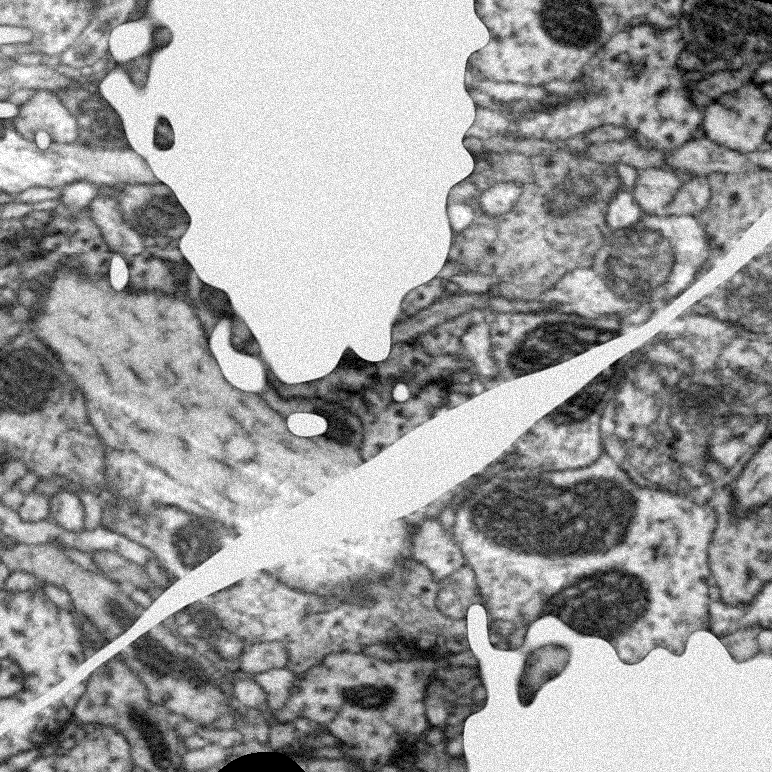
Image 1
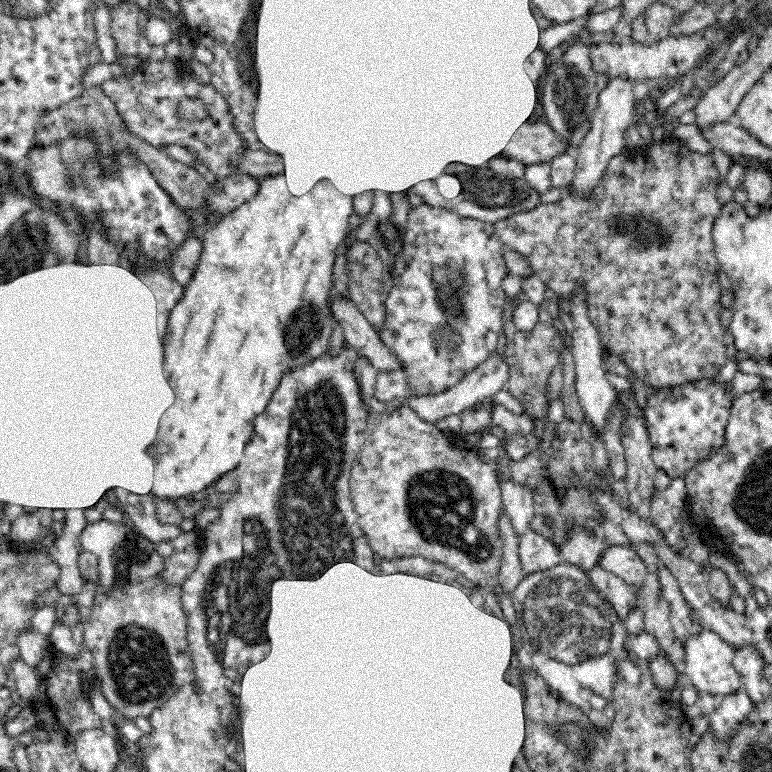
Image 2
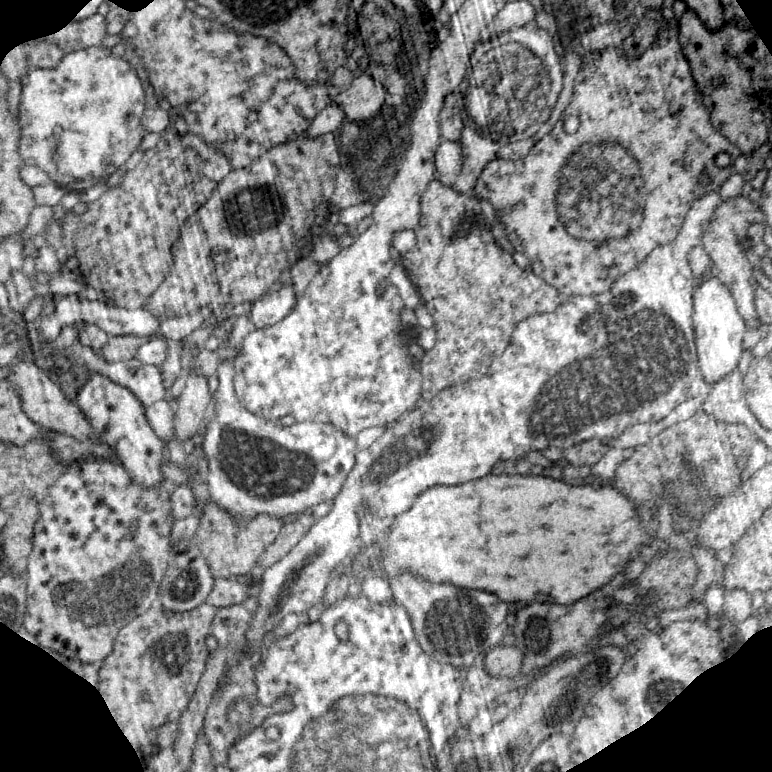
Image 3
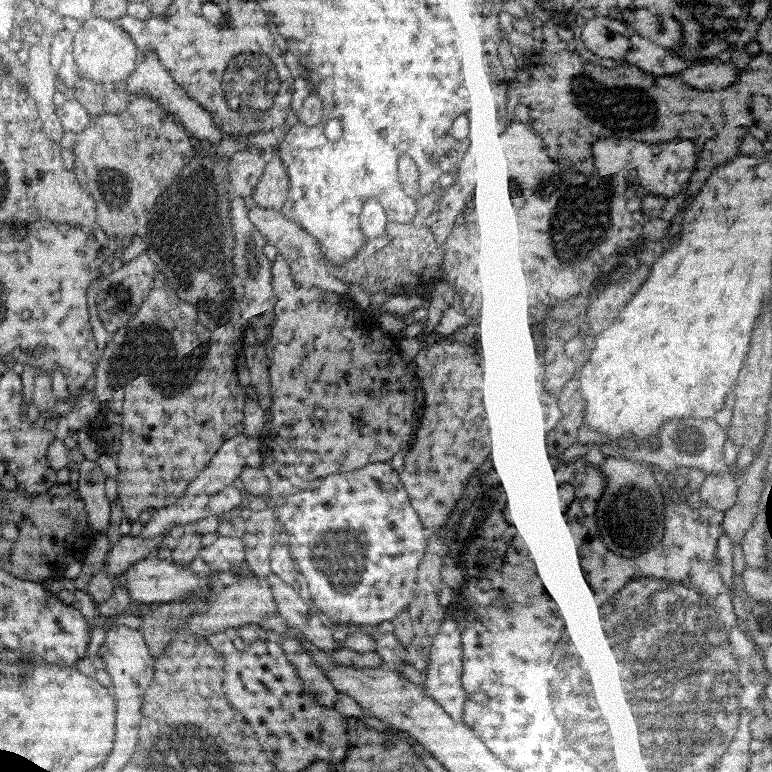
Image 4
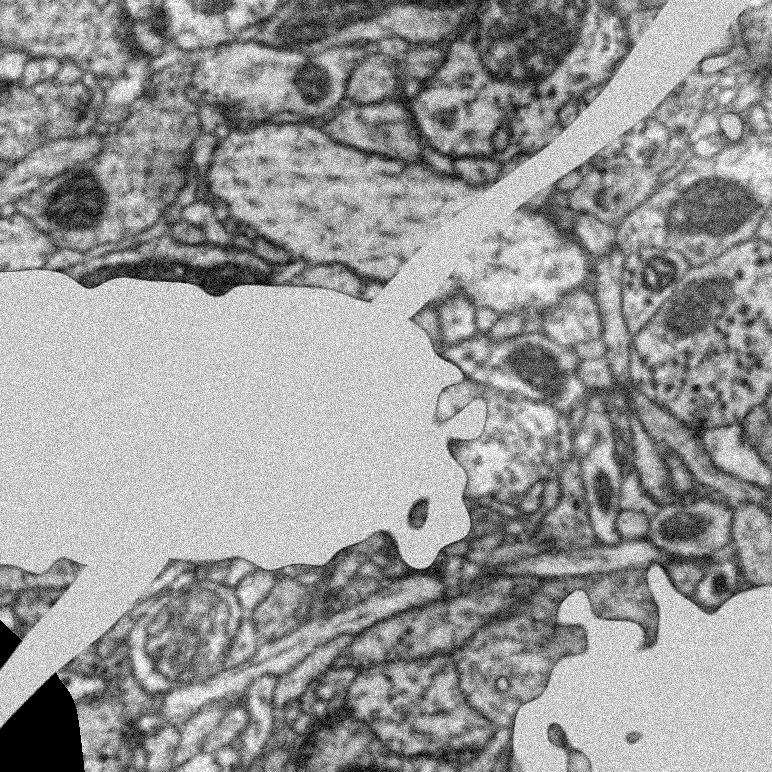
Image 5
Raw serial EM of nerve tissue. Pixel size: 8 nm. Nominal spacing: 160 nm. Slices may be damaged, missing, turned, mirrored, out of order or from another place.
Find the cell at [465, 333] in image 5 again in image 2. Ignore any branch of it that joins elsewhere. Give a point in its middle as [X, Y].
[360, 336]

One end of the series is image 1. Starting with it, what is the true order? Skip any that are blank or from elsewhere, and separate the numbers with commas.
1, 2, 5, 3, 4

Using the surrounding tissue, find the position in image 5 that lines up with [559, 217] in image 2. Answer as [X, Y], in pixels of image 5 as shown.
[594, 538]

